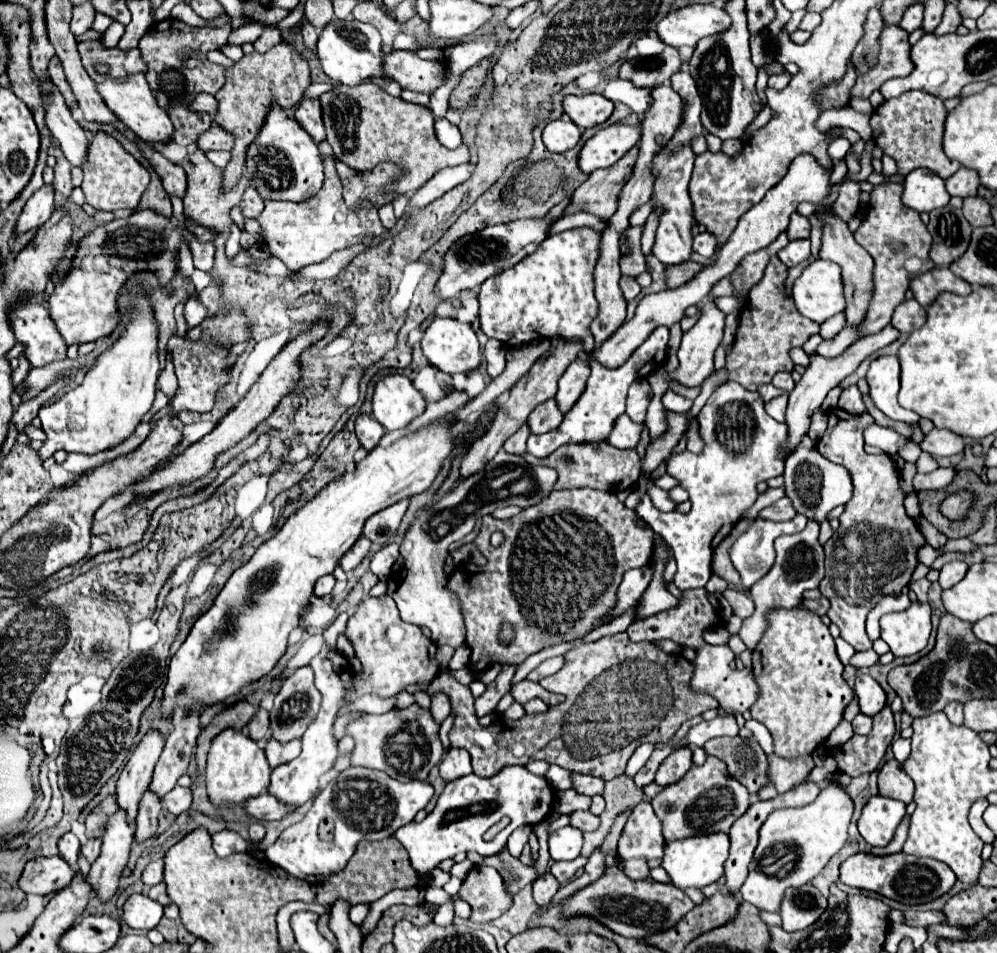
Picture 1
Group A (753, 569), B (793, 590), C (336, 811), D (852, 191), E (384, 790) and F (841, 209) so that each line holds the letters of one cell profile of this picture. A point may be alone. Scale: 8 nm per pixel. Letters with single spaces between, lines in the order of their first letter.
A
B
C E
D F

